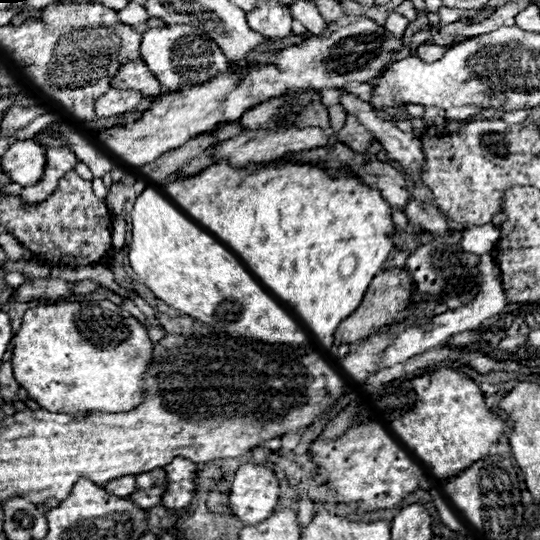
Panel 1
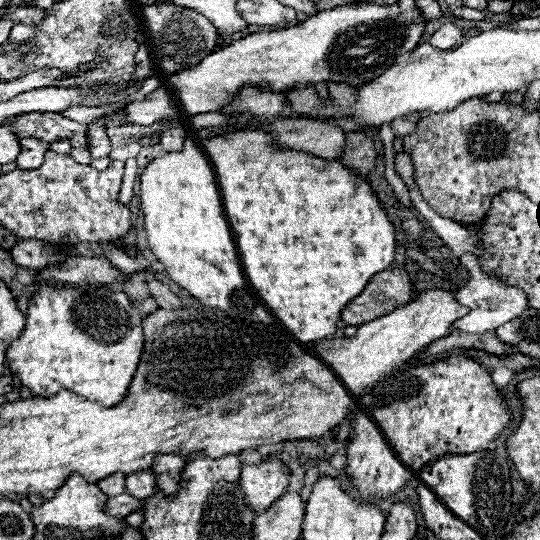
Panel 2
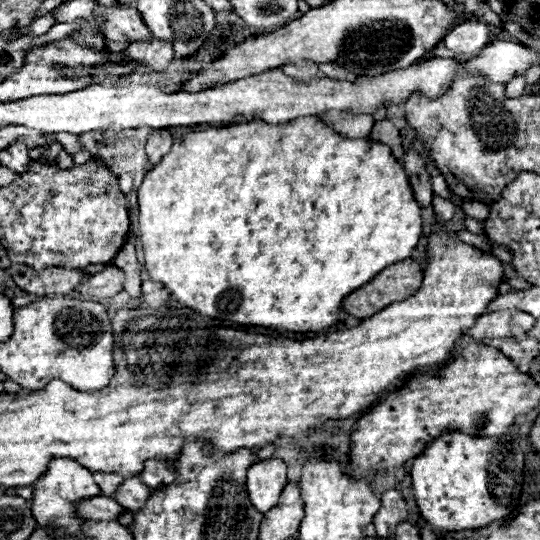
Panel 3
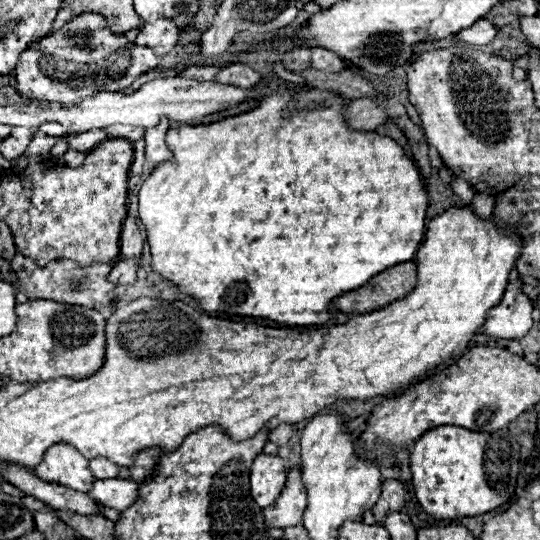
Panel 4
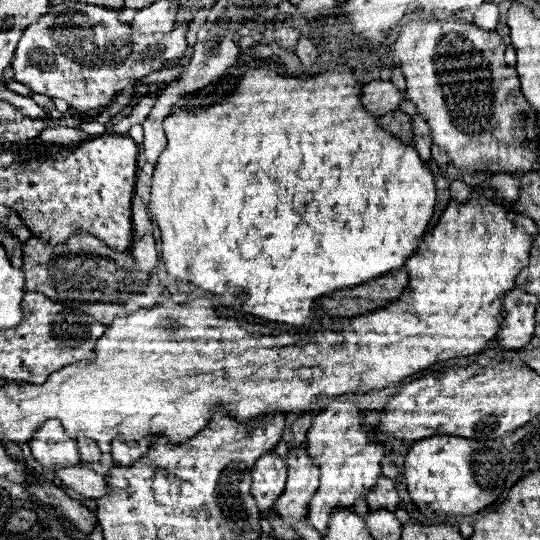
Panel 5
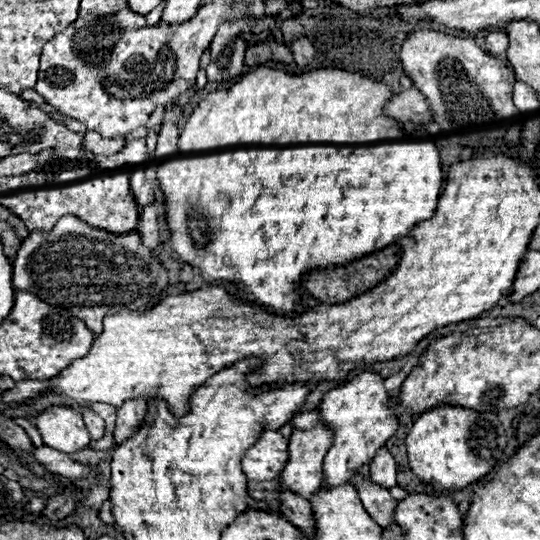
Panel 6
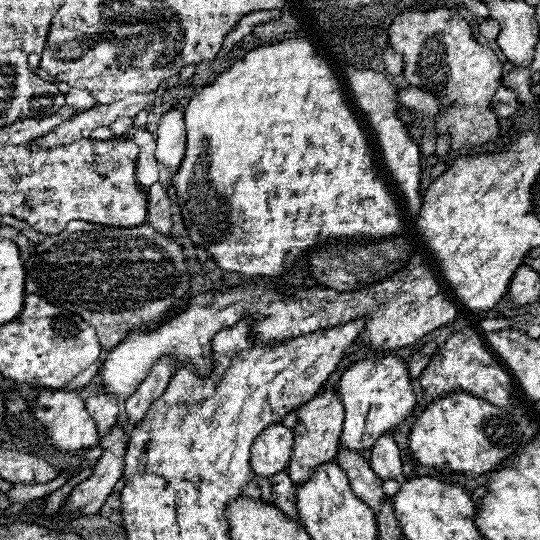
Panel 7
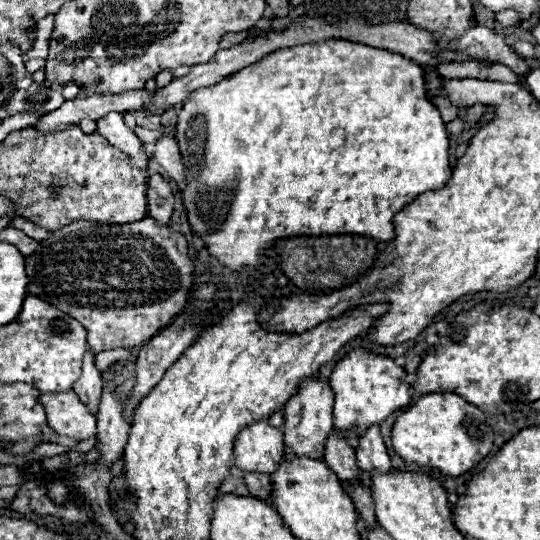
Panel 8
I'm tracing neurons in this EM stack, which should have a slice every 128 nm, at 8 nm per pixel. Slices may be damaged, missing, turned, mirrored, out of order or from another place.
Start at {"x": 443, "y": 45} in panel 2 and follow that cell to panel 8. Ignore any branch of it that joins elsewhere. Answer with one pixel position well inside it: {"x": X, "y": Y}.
{"x": 508, "y": 18}

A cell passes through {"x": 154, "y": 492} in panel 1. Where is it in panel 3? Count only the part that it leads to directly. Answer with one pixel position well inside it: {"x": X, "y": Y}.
{"x": 103, "y": 508}

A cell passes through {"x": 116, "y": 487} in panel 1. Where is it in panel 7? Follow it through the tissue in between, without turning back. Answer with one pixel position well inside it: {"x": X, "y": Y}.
{"x": 105, "y": 411}

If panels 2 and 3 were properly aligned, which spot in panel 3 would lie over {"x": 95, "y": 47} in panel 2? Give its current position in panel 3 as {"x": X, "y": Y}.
{"x": 80, "y": 52}

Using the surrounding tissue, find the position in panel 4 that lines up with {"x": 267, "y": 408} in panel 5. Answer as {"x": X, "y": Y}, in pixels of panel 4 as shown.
{"x": 267, "y": 400}

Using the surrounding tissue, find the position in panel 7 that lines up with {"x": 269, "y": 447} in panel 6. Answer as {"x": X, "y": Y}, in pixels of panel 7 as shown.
{"x": 278, "y": 450}

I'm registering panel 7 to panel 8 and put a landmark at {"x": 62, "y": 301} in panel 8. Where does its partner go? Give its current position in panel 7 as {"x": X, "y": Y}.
{"x": 66, "y": 298}

